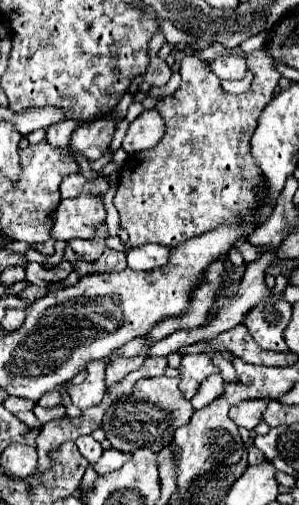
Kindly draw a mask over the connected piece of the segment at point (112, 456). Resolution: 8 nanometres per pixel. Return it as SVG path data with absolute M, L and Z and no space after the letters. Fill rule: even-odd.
M111 448L111 450L105 450L105 452L103 452L103 456L99 458L99 462L95 464L95 470L97 470L97 474L113 472L113 470L121 468L127 460L131 460L131 454L127 454L127 452L119 452L119 450Z

